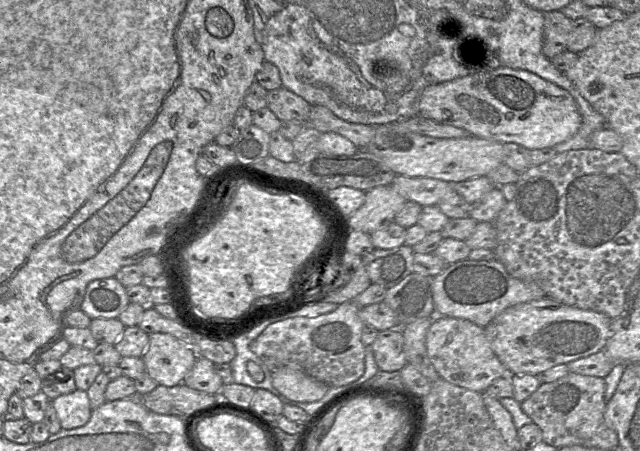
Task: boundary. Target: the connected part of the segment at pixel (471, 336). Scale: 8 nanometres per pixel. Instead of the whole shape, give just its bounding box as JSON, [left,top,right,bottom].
[426,315,507,393]

